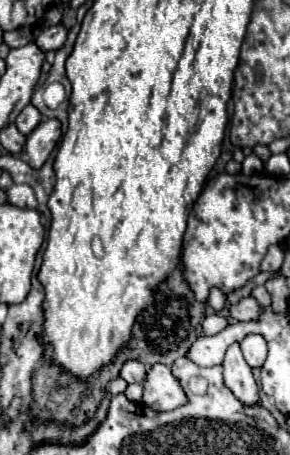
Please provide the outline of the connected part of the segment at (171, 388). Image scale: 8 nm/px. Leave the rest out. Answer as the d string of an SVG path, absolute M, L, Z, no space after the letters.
M152 365L146 371L146 381L142 383L144 397L142 403L154 411L172 411L186 403L186 395L166 365Z

